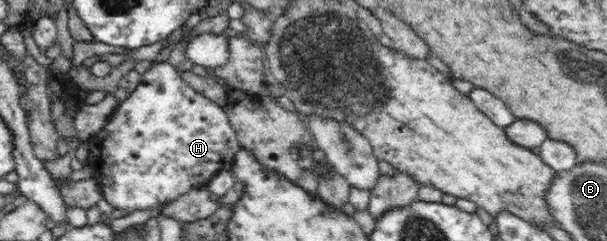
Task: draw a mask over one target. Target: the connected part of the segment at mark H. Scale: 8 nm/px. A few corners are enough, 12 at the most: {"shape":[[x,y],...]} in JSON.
{"shape":[[169,62],[87,141],[114,209],[163,207],[228,170],[225,109]]}

